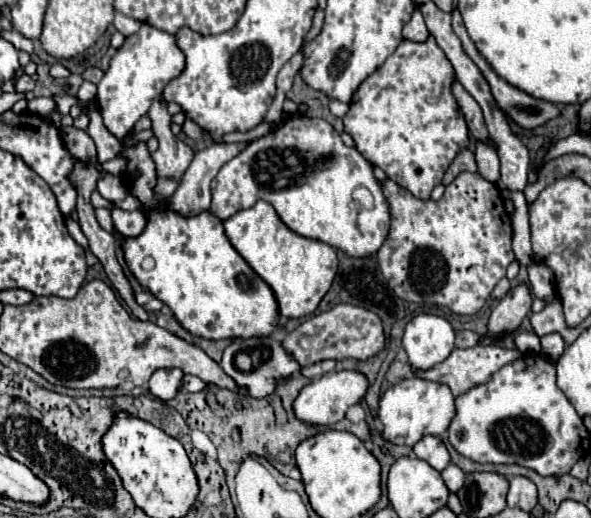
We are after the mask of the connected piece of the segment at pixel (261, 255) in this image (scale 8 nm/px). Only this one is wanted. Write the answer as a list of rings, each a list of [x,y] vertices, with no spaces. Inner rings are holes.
[[[258,201],[254,207],[226,219],[224,233],[246,263],[274,289],[282,317],[306,317],[314,313],[330,289],[338,267],[336,251],[328,243],[302,237],[288,229],[276,209],[266,201]]]

